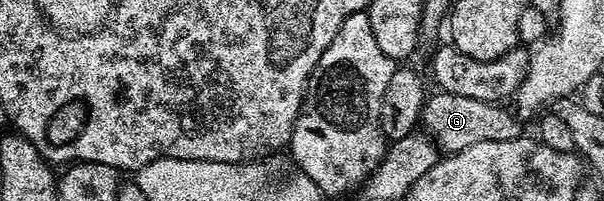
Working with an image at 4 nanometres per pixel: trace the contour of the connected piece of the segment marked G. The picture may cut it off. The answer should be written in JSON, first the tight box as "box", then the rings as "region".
{"box":[421,91,524,154],"region":[[[441,91],[431,92],[427,96],[426,105],[422,109],[421,124],[425,132],[434,138],[439,150],[447,154],[459,153],[464,151],[464,147],[472,147],[472,143],[481,141],[510,141],[524,133],[519,118],[510,109],[501,109],[494,101],[468,99],[464,95]]]}

